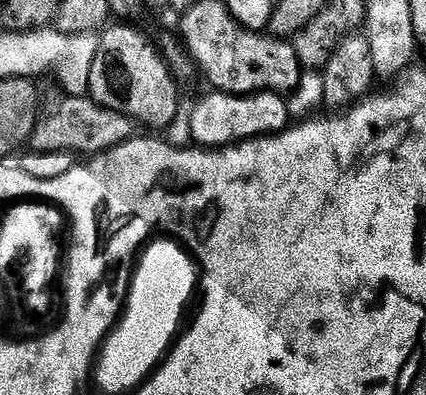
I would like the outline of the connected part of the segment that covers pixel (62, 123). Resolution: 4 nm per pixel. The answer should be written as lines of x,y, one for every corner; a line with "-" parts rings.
90,97
64,98
64,103
52,115
44,114
35,125
29,143
36,151
69,151
83,157
94,157
134,136
134,120
113,109
105,109

